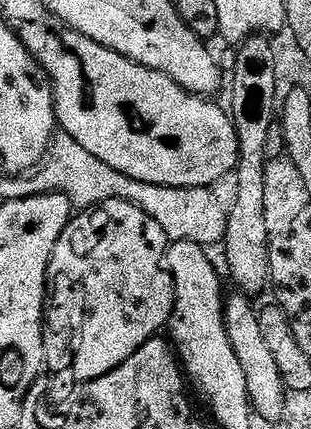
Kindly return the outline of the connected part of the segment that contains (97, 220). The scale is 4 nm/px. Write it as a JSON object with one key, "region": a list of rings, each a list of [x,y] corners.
{"region":[[[113,198],[107,202],[101,202],[98,206],[91,206],[75,213],[64,228],[60,240],[56,240],[56,248],[52,252],[50,267],[46,273],[46,309],[44,311],[42,339],[44,340],[44,352],[47,356],[54,354],[55,342],[64,353],[70,354],[70,362],[66,358],[60,359],[58,362],[59,368],[66,370],[70,366],[71,372],[78,377],[75,379],[79,383],[85,384],[88,380],[104,376],[108,372],[112,372],[120,364],[124,364],[124,360],[128,360],[128,356],[136,353],[149,338],[155,337],[161,331],[158,329],[161,326],[163,329],[169,323],[170,313],[174,311],[174,281],[170,271],[166,268],[167,249],[168,239],[164,228],[160,228],[160,224],[156,224],[156,220],[152,220],[152,216],[148,216],[143,210],[132,205],[131,202]]]}

